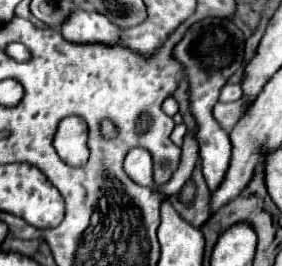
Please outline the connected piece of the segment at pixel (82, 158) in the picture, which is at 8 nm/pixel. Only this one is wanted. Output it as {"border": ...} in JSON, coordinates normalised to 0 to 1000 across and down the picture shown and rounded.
{"border":[[[241,436],[213,459],[213,481],[191,519],[191,556],[241,624],[277,632],[312,609],[305,519],[312,519],[312,481],[298,451],[277,436]]]}

